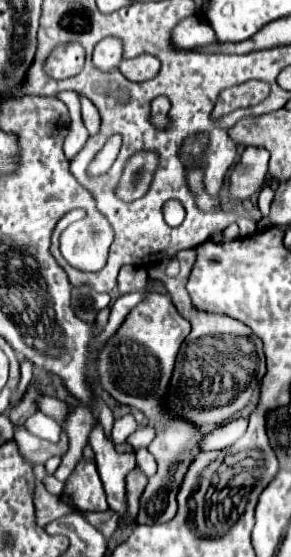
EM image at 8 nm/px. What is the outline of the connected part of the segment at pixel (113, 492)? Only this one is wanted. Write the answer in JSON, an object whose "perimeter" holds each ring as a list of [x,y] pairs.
{"perimeter":[[[100,422],[94,424],[88,442],[96,454],[98,474],[100,474],[100,480],[104,484],[110,508],[116,510],[126,524],[132,524],[132,520],[126,516],[124,478],[136,466],[134,454],[118,454],[114,450],[114,444],[104,436],[104,428]]]}

